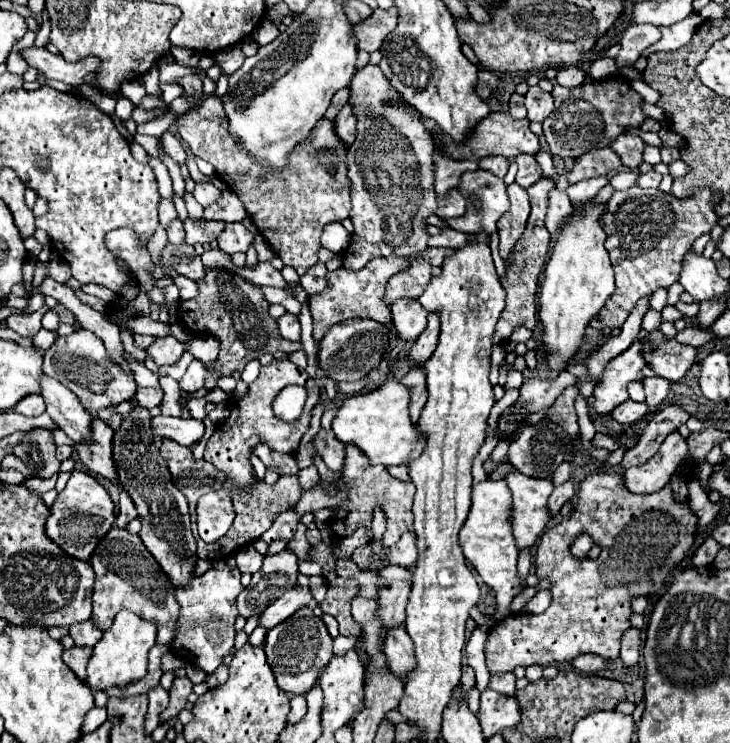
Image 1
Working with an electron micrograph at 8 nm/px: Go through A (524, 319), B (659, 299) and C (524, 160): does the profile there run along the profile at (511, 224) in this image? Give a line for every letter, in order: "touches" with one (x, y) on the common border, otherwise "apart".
A: touches (524, 228)
B: apart
C: touches (520, 185)

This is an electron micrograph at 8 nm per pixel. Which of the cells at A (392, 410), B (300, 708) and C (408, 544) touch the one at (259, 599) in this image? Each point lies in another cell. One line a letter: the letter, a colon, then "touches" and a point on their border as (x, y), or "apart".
A: apart
B: apart
C: apart

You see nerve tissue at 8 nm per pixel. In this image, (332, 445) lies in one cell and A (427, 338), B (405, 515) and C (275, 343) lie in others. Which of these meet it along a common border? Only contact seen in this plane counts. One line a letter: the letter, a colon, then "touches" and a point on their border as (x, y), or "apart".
A: apart
B: touches (343, 463)
C: apart

